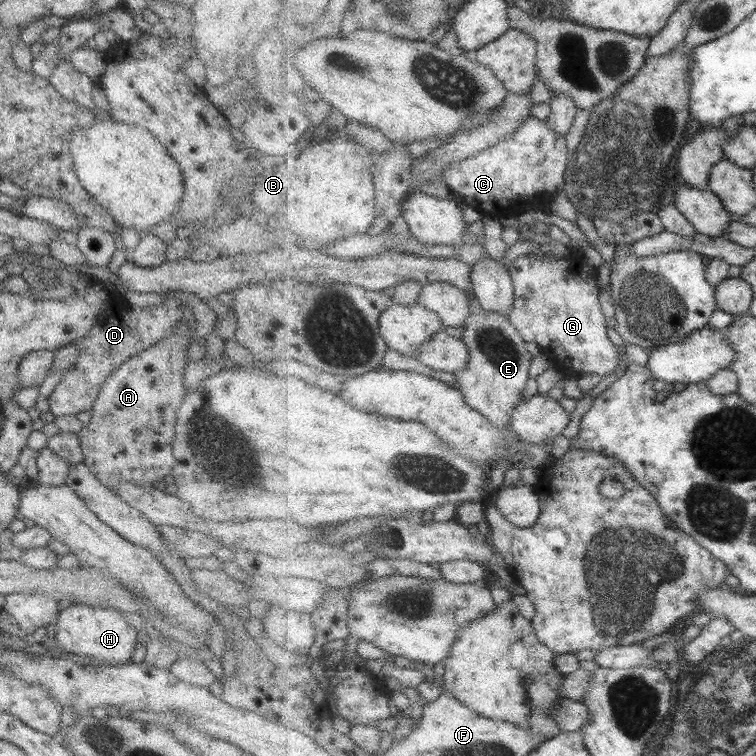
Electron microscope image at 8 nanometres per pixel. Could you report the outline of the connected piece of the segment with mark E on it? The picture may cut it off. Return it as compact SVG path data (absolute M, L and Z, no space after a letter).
M493 311L471 313L462 327L462 339L470 349L470 362L455 374L454 386L462 391L467 404L478 409L495 426L511 431L510 416L525 400L523 390L529 382L533 362L526 340L507 315Z

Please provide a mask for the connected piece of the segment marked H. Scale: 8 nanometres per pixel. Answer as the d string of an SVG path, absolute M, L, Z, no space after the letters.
M70 605L57 613L54 622L57 646L65 652L95 658L103 664L130 662L130 656L137 644L136 630L127 623L126 616L118 610L91 605Z

